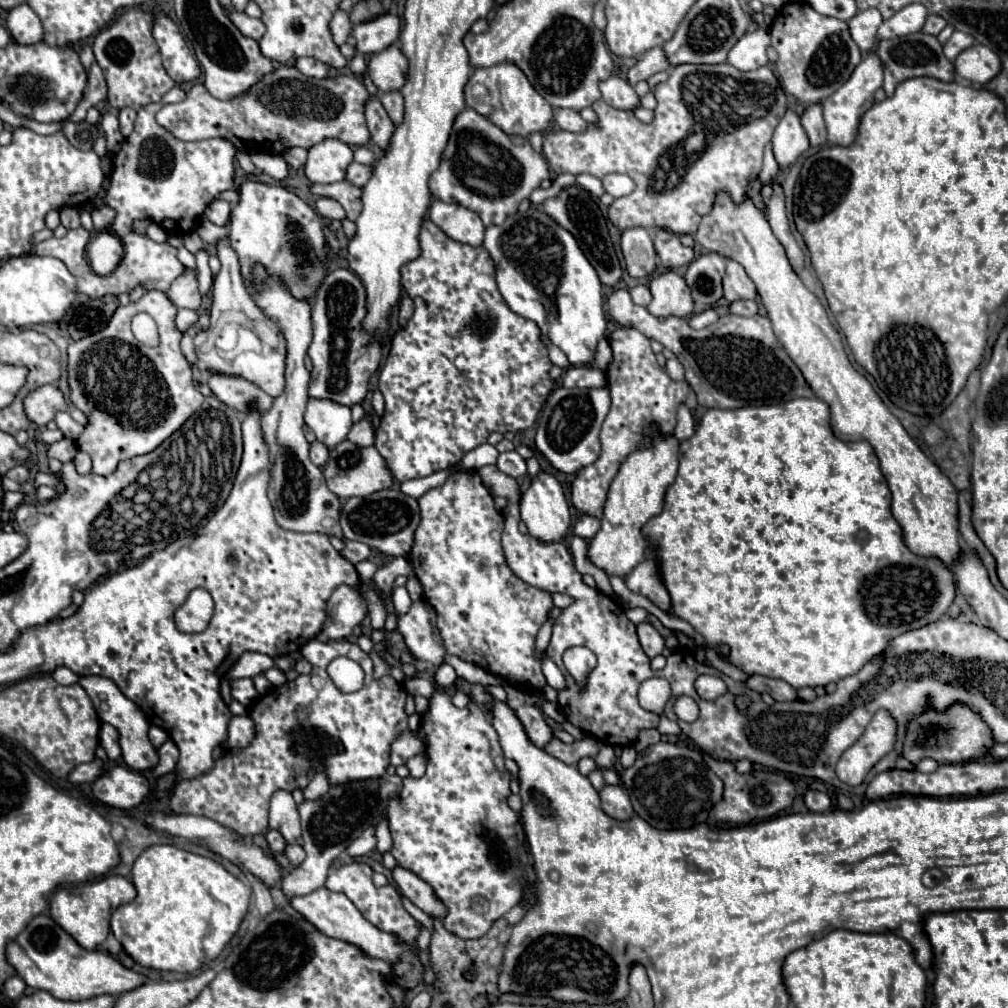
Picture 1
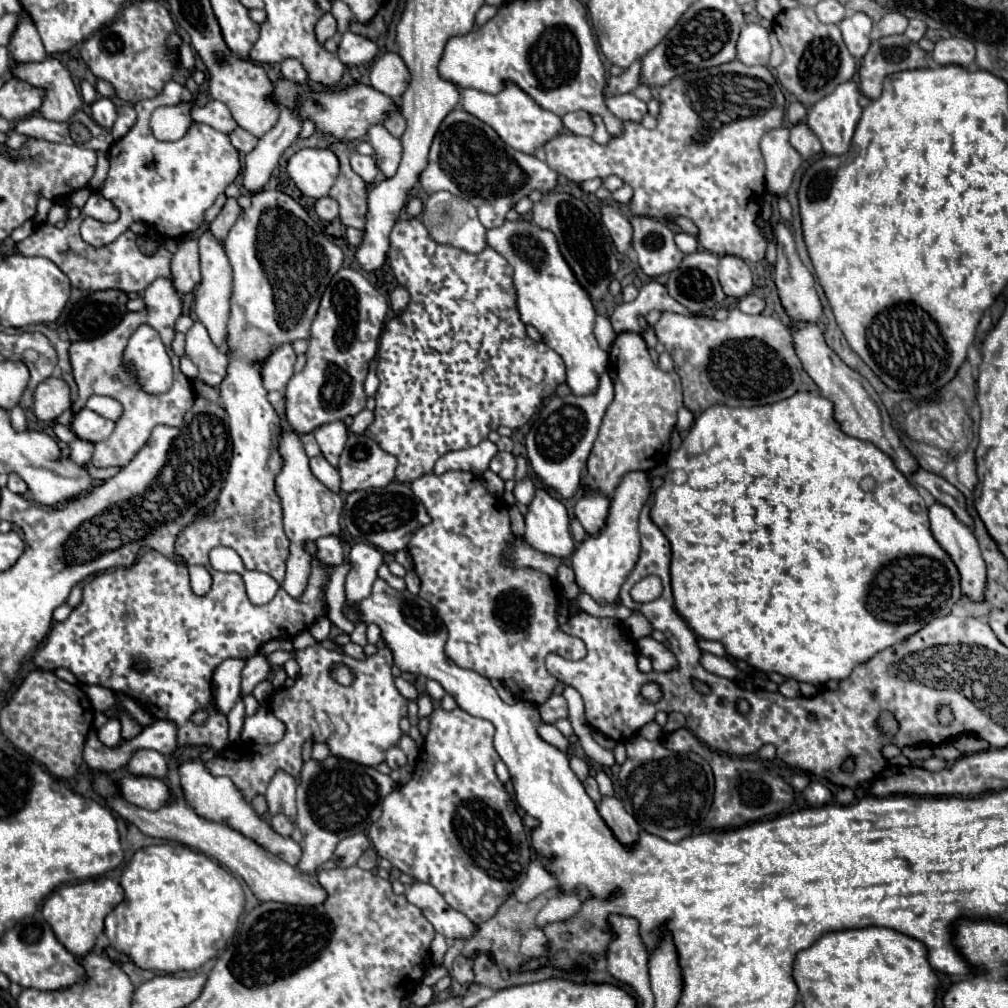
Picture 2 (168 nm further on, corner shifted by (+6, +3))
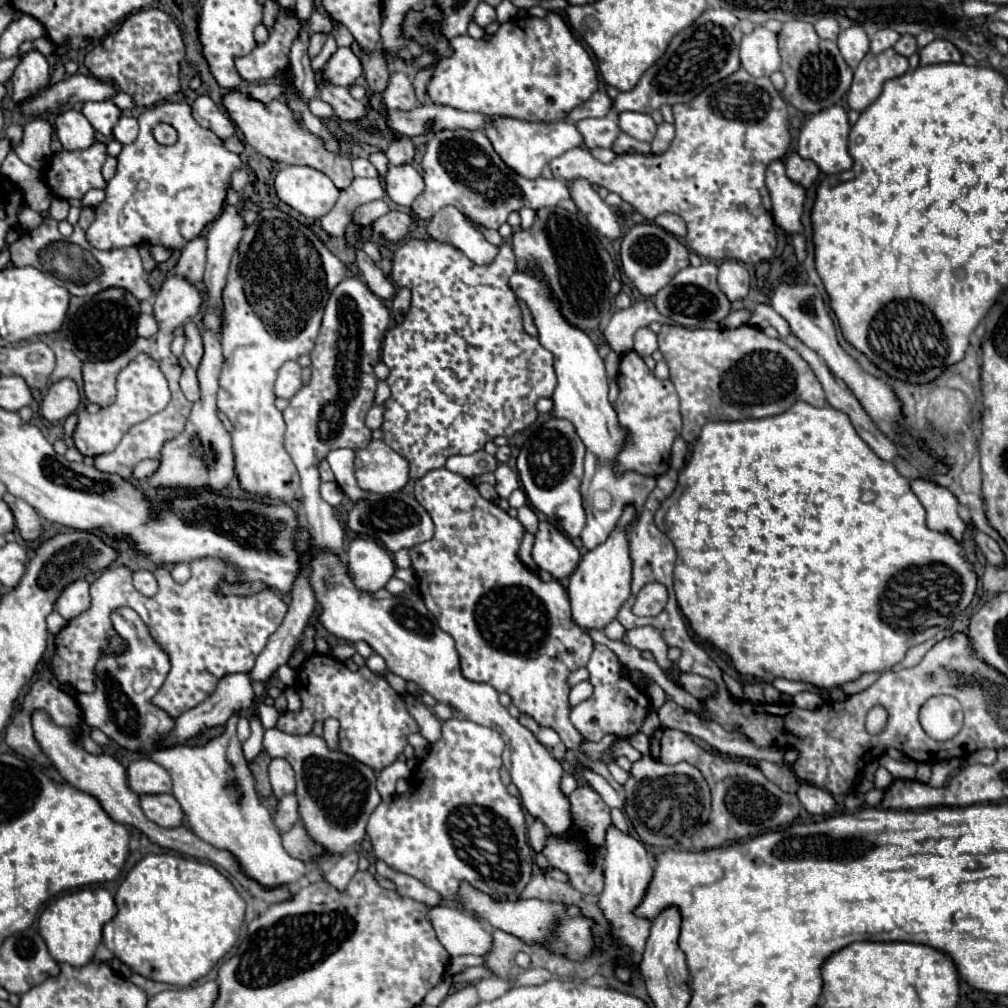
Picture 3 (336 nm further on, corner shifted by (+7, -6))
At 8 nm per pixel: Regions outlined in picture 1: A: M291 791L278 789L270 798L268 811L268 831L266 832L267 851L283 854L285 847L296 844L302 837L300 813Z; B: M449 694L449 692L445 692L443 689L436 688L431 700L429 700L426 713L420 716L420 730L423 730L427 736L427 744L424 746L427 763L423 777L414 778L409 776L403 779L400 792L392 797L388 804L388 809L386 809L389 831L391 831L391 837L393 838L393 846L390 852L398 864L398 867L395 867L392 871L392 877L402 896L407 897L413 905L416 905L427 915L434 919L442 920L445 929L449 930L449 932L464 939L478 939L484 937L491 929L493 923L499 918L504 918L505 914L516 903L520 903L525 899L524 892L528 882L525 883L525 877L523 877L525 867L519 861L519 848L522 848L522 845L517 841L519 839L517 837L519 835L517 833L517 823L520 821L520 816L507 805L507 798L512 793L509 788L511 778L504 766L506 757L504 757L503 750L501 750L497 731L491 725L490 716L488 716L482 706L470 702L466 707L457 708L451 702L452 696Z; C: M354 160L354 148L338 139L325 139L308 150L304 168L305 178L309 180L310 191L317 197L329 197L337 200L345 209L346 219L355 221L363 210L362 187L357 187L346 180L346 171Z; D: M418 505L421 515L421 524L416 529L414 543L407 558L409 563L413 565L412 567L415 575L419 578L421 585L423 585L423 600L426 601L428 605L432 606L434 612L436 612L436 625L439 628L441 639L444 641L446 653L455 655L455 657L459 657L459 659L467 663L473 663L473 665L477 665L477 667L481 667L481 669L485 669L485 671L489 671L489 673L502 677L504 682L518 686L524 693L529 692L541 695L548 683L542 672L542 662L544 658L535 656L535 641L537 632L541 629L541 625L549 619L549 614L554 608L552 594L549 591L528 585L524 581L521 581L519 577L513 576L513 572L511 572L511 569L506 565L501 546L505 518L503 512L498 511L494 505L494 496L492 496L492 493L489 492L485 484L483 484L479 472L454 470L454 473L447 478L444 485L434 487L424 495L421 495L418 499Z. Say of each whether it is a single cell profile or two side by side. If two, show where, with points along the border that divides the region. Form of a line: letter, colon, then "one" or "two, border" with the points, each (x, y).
A: two, border (268, 828), (276, 828), (289, 844)
B: two, border (398, 867), (414, 872), (432, 886), (436, 896), (447, 909), (446, 915), (441, 919)
C: two, border (345, 180), (327, 183), (310, 184)
D: one

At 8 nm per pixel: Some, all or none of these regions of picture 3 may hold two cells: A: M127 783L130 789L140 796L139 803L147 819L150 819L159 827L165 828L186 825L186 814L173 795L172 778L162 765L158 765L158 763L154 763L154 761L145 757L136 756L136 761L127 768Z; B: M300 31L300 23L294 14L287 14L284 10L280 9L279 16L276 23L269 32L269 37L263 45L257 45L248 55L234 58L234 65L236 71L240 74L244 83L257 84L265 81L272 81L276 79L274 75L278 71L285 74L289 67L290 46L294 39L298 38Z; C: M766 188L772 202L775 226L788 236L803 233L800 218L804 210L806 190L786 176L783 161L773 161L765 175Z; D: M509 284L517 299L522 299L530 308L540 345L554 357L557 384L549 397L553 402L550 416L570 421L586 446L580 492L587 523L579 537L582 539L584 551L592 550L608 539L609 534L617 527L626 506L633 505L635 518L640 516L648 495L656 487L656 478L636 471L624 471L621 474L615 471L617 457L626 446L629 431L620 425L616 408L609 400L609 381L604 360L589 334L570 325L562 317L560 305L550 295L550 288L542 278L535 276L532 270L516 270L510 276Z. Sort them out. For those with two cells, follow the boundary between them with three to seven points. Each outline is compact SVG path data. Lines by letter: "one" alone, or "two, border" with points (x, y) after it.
A: two, border (172, 794), (163, 792), (158, 794), (142, 794), (140, 796)
B: one
C: one
D: one

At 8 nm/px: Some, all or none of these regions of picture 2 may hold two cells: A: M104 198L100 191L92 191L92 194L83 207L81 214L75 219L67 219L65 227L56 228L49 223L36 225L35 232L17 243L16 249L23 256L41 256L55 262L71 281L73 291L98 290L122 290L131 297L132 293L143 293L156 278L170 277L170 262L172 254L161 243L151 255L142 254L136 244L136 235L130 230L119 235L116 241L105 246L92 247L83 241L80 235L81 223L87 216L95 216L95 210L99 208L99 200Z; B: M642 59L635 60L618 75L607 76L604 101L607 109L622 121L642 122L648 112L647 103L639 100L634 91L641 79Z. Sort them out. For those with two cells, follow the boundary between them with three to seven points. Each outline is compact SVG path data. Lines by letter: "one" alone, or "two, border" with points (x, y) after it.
A: one
B: two, border (633, 93), (607, 92), (605, 94)

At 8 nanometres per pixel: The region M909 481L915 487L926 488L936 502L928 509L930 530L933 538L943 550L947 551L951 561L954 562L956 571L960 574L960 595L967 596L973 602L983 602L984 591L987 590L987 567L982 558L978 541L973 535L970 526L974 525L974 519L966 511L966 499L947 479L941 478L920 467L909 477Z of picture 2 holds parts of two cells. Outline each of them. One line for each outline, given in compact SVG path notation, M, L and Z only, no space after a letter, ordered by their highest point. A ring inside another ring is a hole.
M920 467L912 473L909 481L915 487L922 486L926 488L937 503L950 508L956 518L963 522L963 524L969 527L974 525L974 519L971 519L970 514L966 511L966 499L955 486L947 482L947 479L941 478L938 474L934 474Z
M937 501L929 507L928 517L933 538L939 546L943 547L943 550L947 551L951 561L955 564L956 571L960 574L960 595L967 596L973 602L983 602L985 600L984 591L987 590L988 585L987 567L973 531L957 519L950 508Z

